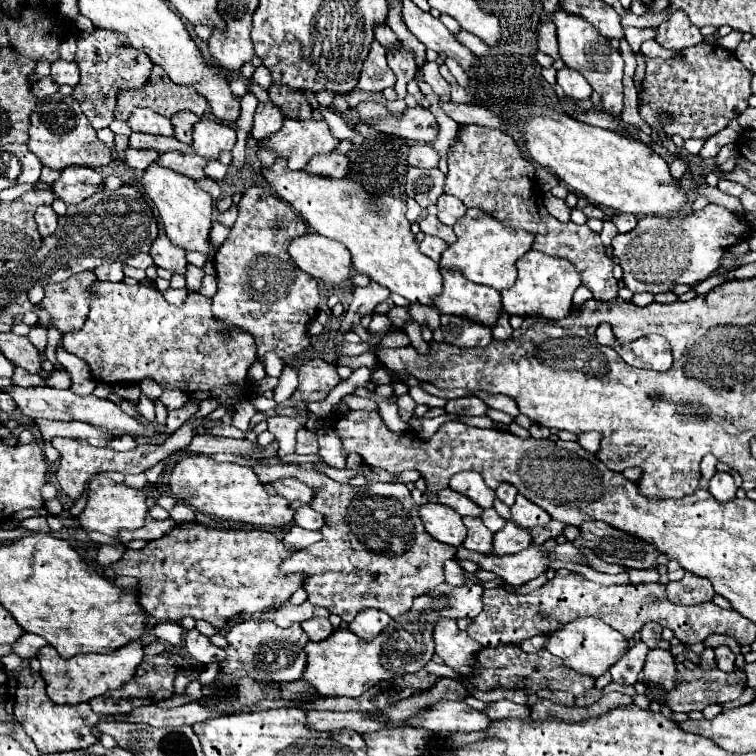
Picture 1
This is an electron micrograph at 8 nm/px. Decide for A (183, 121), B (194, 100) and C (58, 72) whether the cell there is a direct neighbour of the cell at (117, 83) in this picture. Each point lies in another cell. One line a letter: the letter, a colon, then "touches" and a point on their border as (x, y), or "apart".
A: apart
B: touches (131, 89)
C: touches (79, 72)

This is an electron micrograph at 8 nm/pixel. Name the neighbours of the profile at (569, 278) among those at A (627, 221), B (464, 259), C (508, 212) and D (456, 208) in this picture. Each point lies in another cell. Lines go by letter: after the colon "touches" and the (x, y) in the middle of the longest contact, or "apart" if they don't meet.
A: apart
B: touches (516, 270)
C: touches (561, 257)
D: apart

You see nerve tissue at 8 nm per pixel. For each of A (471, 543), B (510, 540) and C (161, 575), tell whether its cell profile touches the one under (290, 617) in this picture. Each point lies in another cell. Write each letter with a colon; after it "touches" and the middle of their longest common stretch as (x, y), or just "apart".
A: apart
B: apart
C: touches (279, 606)

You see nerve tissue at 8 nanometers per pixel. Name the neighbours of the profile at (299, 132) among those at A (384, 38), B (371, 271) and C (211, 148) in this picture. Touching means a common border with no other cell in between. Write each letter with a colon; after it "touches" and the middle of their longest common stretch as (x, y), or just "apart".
A: apart
B: touches (287, 164)
C: apart

